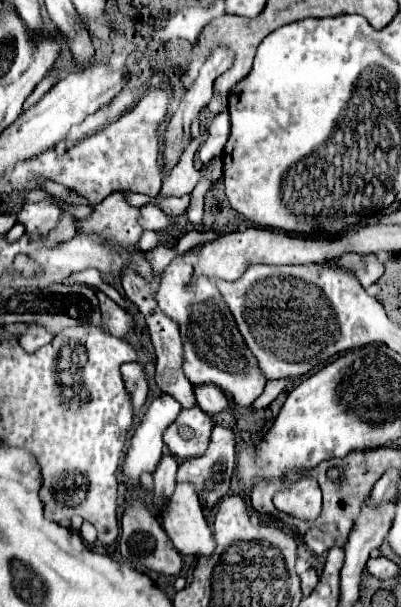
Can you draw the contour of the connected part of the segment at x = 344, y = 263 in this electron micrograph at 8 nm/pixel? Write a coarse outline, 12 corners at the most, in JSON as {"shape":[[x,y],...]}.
{"shape":[[344,254],[326,266],[350,270],[364,288],[384,272],[376,256]]}

